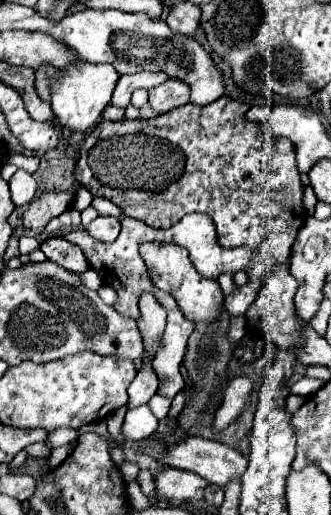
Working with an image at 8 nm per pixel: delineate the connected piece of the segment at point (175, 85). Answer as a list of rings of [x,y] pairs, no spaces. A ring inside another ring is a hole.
[[[166,80],[164,84],[150,90],[150,104],[156,114],[170,112],[178,106],[184,106],[190,102],[190,88],[182,80]]]

